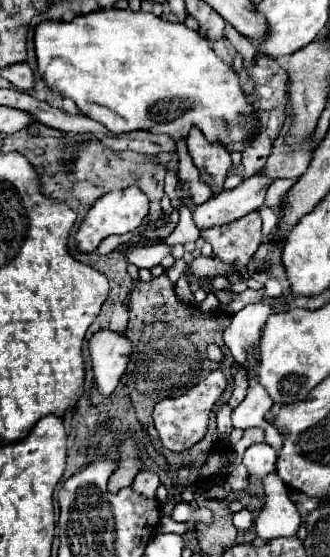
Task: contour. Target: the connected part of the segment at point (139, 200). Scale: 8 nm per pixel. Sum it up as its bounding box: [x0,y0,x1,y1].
[76,186,148,252]

